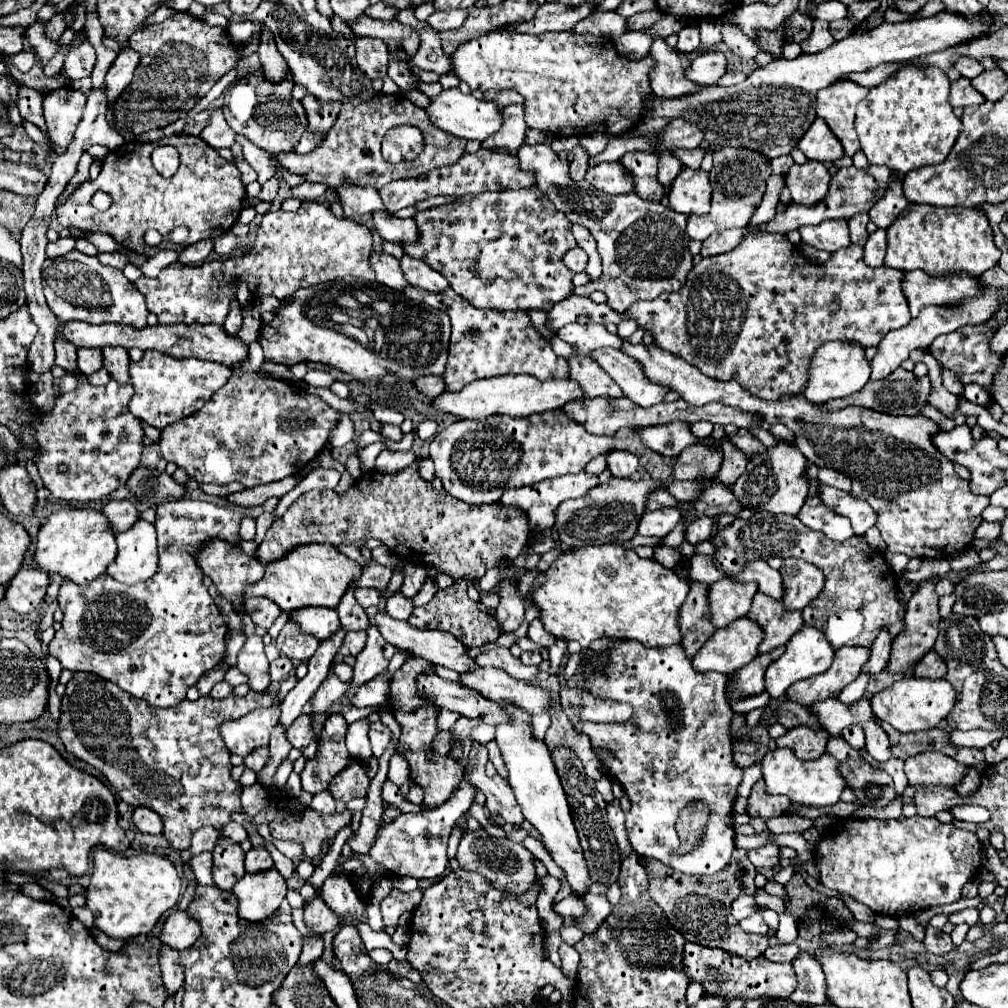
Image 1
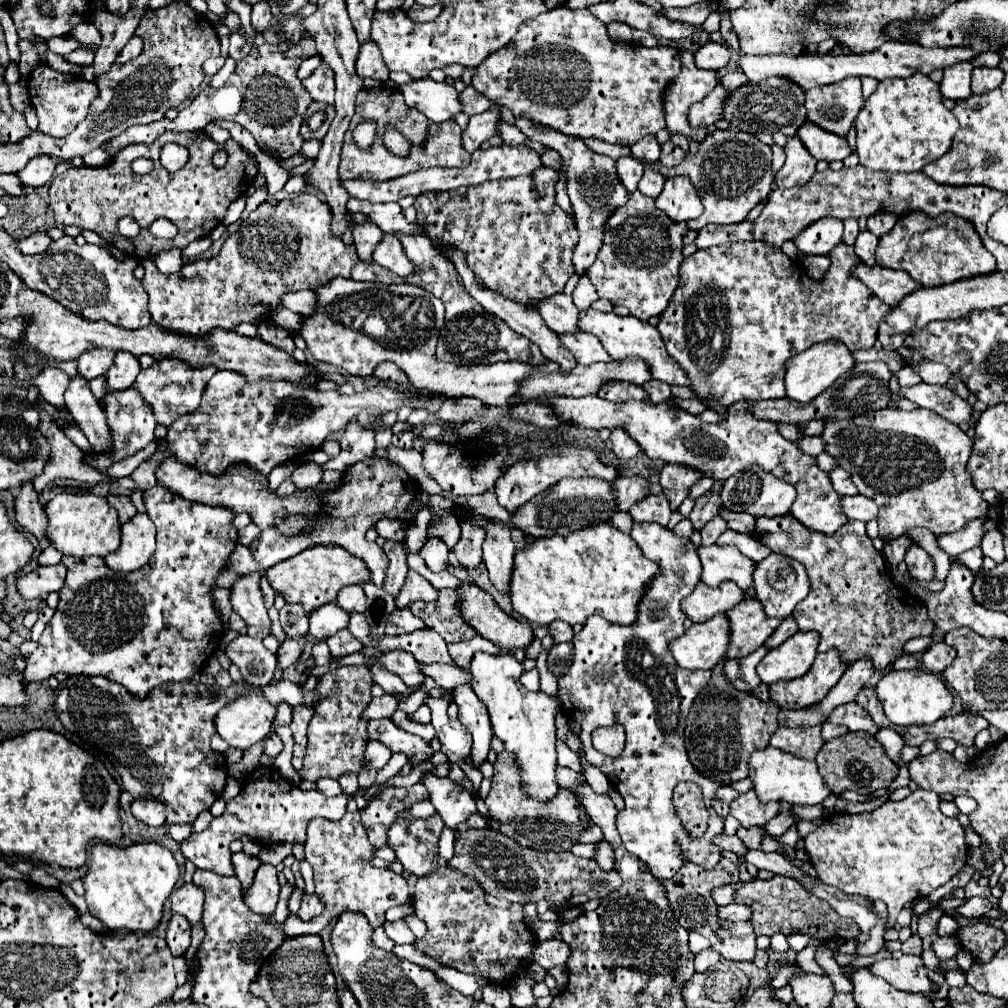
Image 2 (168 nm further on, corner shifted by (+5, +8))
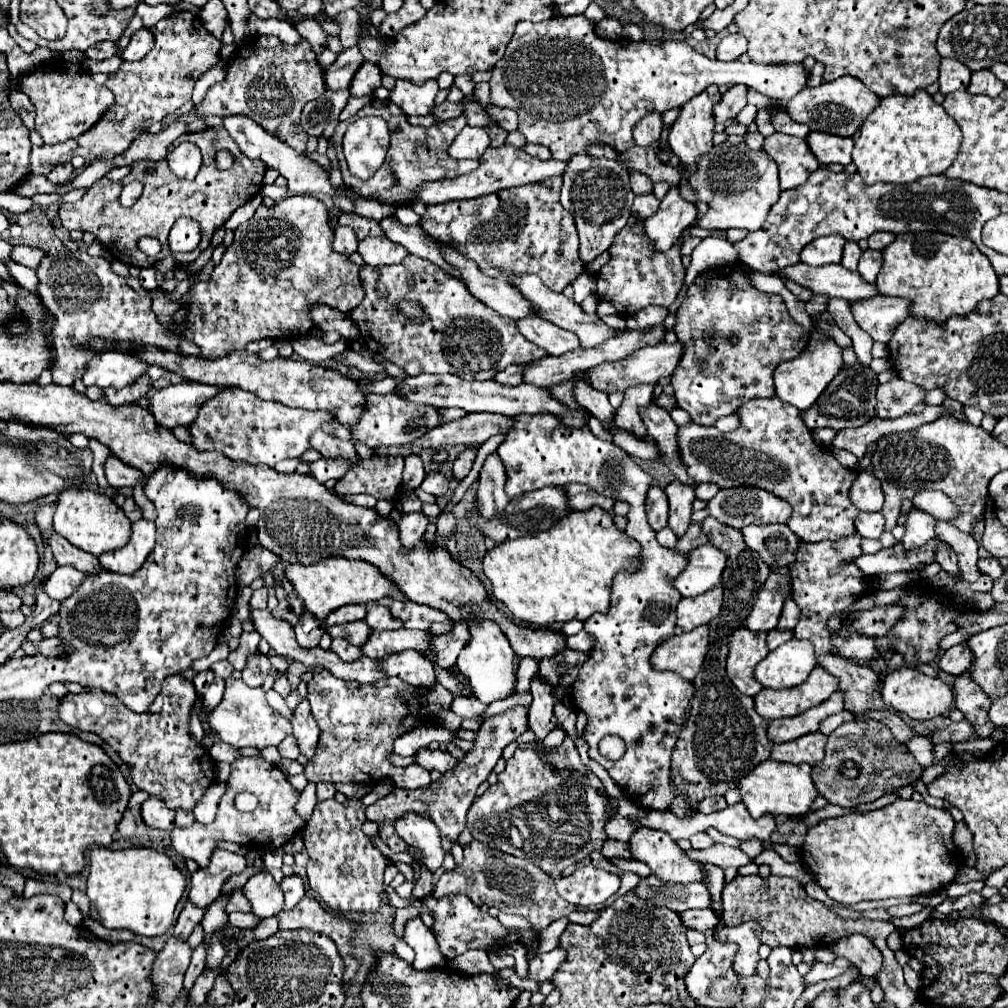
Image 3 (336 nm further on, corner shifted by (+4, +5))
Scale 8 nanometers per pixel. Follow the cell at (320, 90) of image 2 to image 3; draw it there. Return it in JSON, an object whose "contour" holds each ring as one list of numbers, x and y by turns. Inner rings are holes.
{"contour":[[357,46,343,50,339,54,339,58,325,70,325,84,331,90,339,90,339,88,349,88,351,78,355,76,355,72,359,70,359,66,365,62,361,50,357,50]]}

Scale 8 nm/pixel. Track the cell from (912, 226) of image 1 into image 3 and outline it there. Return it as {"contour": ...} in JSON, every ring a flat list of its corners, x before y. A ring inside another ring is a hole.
{"contour":[[939,232,899,234,883,250,883,258,885,262,875,282,879,294,909,300,909,312,927,322,945,324,951,316,965,318,981,300,999,294,999,278,991,262,969,238,955,238]]}

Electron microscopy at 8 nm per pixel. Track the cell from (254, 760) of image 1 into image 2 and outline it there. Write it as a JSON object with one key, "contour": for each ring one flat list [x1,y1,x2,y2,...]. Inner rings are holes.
{"contour":[[276,733,268,735,268,737,264,739,264,755,276,757,280,751,282,751,282,741,280,741,280,737,278,737]]}

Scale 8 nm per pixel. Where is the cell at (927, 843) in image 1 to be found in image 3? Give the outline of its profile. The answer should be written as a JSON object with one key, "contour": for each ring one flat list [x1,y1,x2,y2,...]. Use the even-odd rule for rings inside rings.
{"contour":[[897,800,881,810,865,814,849,814,839,818,825,818,807,828,801,858,809,866,815,882,829,898,843,904,857,904,863,900,883,900,893,896,917,896,947,888,961,866,961,852,953,844,955,820,941,808,931,808,925,802]]}

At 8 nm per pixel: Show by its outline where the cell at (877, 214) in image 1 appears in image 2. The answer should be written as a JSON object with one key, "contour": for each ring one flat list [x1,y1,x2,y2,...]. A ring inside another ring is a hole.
{"contour":[[878,211,876,215,870,215,868,217,868,229,876,235,876,237,882,237,884,233,888,233,892,227,894,227,894,223,898,221,898,215,892,215,892,213,882,213,882,211]]}

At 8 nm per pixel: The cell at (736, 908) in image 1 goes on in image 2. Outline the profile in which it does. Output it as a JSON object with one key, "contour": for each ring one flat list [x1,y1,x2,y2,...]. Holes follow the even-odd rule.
{"contour":[[722,885,722,887,716,887,712,891,712,899,722,907,722,905,728,905,732,903,732,895,736,893,736,889,732,885]]}

